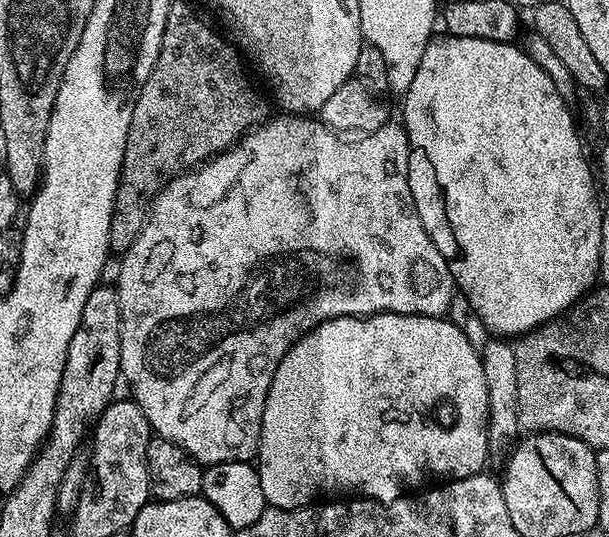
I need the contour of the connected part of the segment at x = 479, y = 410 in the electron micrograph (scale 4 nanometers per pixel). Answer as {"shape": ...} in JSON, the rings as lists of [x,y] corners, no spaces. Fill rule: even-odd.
{"shape":[[[374,313],[370,317],[335,317],[323,321],[288,350],[278,367],[276,380],[270,383],[262,411],[258,470],[263,494],[273,509],[302,509],[337,495],[355,495],[360,499],[385,503],[396,501],[405,496],[406,491],[419,490],[427,477],[440,477],[436,479],[449,482],[483,473],[488,456],[488,388],[484,365],[480,361],[477,346],[472,345],[470,339],[462,335],[460,328],[444,317],[417,317],[415,313]]]}

